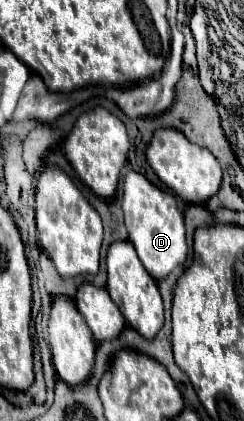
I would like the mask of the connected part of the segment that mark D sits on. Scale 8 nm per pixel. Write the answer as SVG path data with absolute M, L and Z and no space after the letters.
M128 171L128 175L124 177L122 211L124 211L124 219L128 227L128 239L136 247L138 257L144 263L146 271L156 281L168 277L180 263L186 261L188 245L186 245L184 221L172 193L158 189L142 173Z

